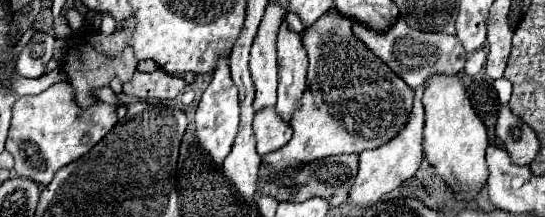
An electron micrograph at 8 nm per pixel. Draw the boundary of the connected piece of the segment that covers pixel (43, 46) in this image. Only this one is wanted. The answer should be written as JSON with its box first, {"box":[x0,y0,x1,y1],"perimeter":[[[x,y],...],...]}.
{"box":[17,33,55,77],"perimeter":[[[49,33],[35,35],[17,59],[17,73],[21,77],[41,77],[47,61],[53,57],[55,39]]]}

